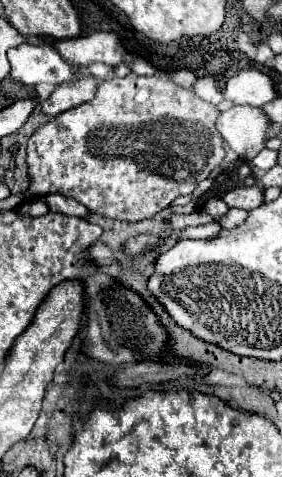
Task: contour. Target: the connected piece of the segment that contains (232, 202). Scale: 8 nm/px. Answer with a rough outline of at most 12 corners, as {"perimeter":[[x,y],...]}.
{"perimeter":[[259,186],[225,194],[229,208],[249,212],[263,202]]}

